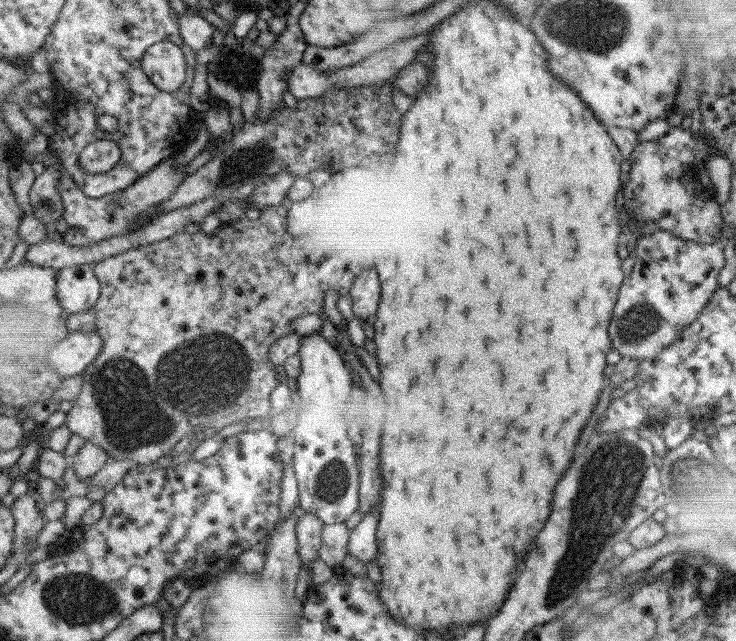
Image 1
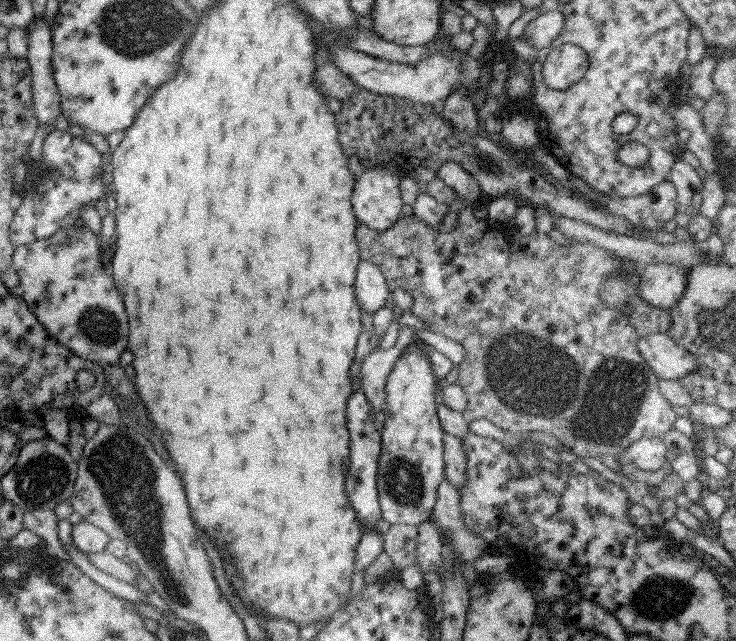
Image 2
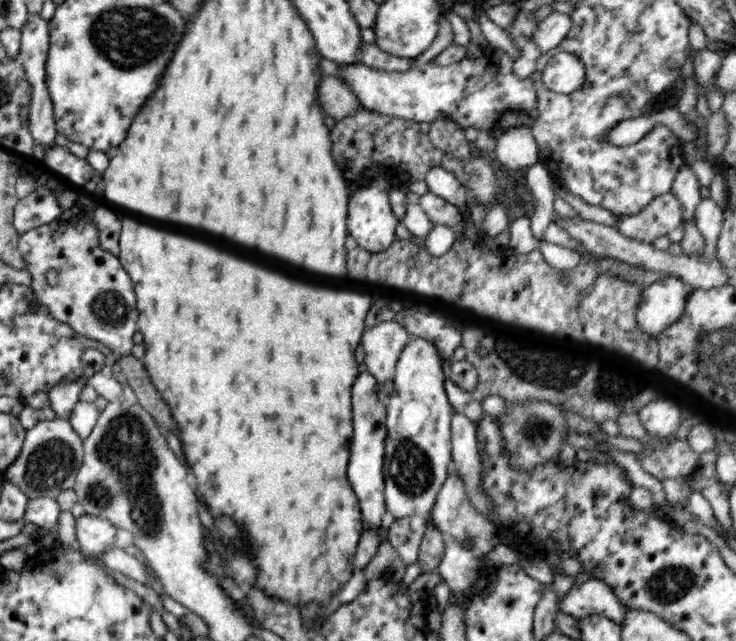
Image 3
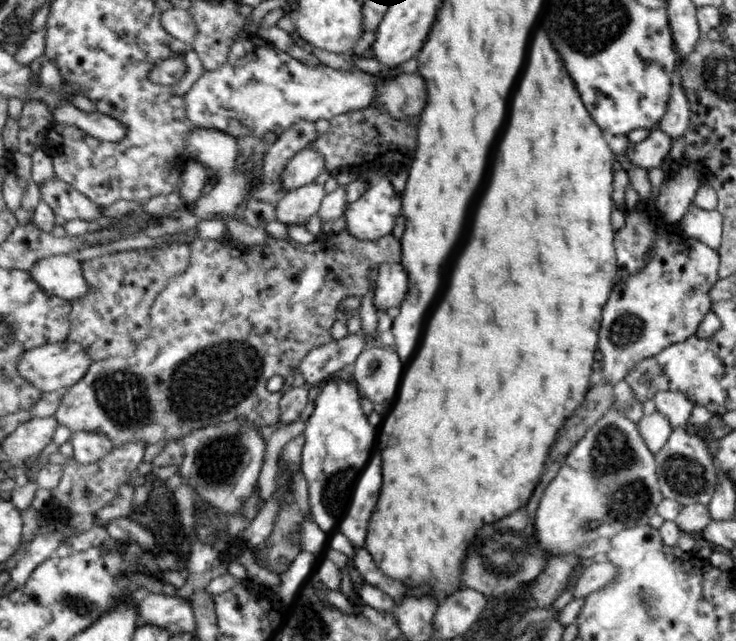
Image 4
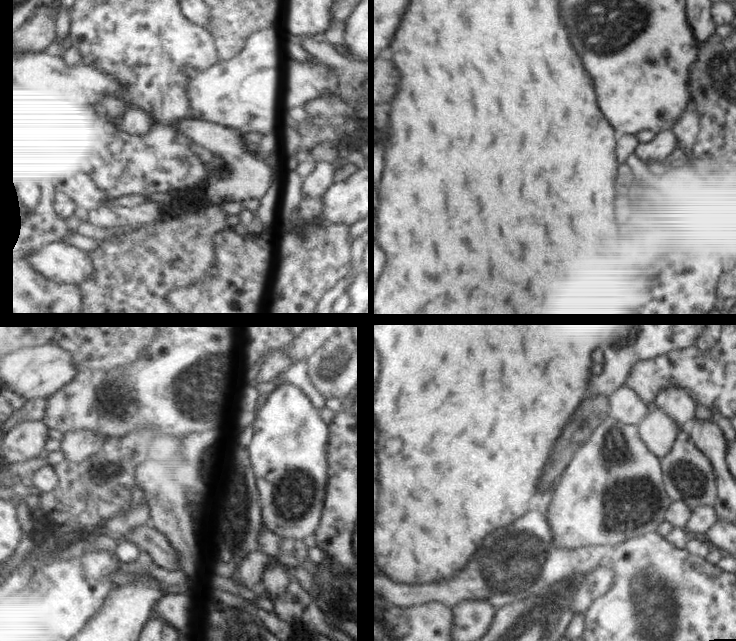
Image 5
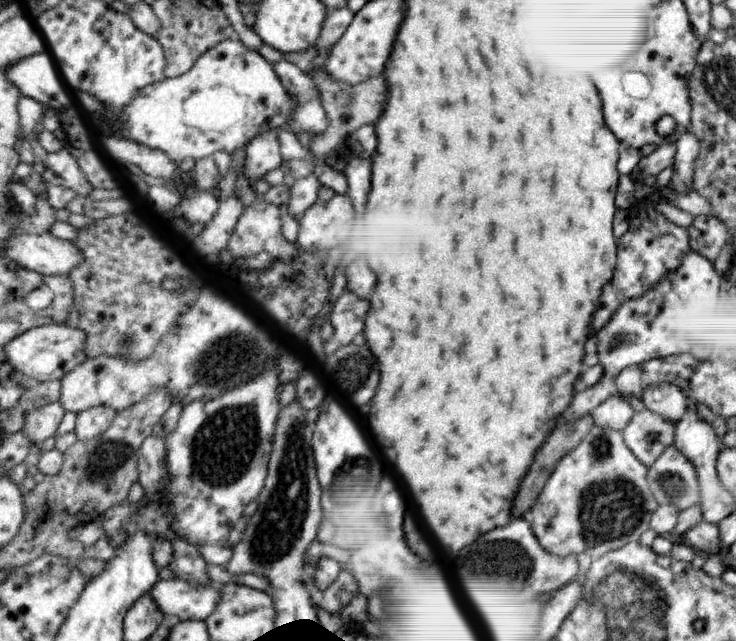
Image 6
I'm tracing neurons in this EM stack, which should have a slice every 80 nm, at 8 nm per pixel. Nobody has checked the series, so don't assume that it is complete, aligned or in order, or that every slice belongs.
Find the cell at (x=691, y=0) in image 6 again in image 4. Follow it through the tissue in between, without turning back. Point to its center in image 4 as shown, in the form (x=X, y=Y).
(x=682, y=14)

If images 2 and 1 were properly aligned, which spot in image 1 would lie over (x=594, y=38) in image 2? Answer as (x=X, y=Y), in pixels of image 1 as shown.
(x=141, y=38)

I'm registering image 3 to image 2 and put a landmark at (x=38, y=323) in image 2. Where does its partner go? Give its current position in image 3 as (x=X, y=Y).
(x=45, y=305)

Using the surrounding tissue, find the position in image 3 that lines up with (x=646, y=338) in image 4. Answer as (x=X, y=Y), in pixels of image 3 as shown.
(x=92, y=320)

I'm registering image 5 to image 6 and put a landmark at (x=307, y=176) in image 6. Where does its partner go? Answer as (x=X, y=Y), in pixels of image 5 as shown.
(x=319, y=153)

